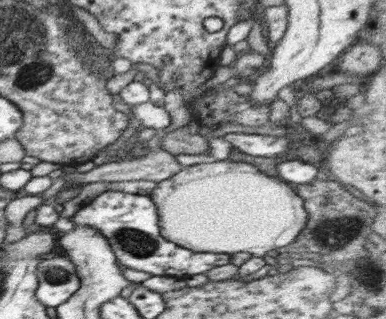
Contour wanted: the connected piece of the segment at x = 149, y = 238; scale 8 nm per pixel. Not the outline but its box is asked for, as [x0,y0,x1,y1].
[70,190,231,276]

